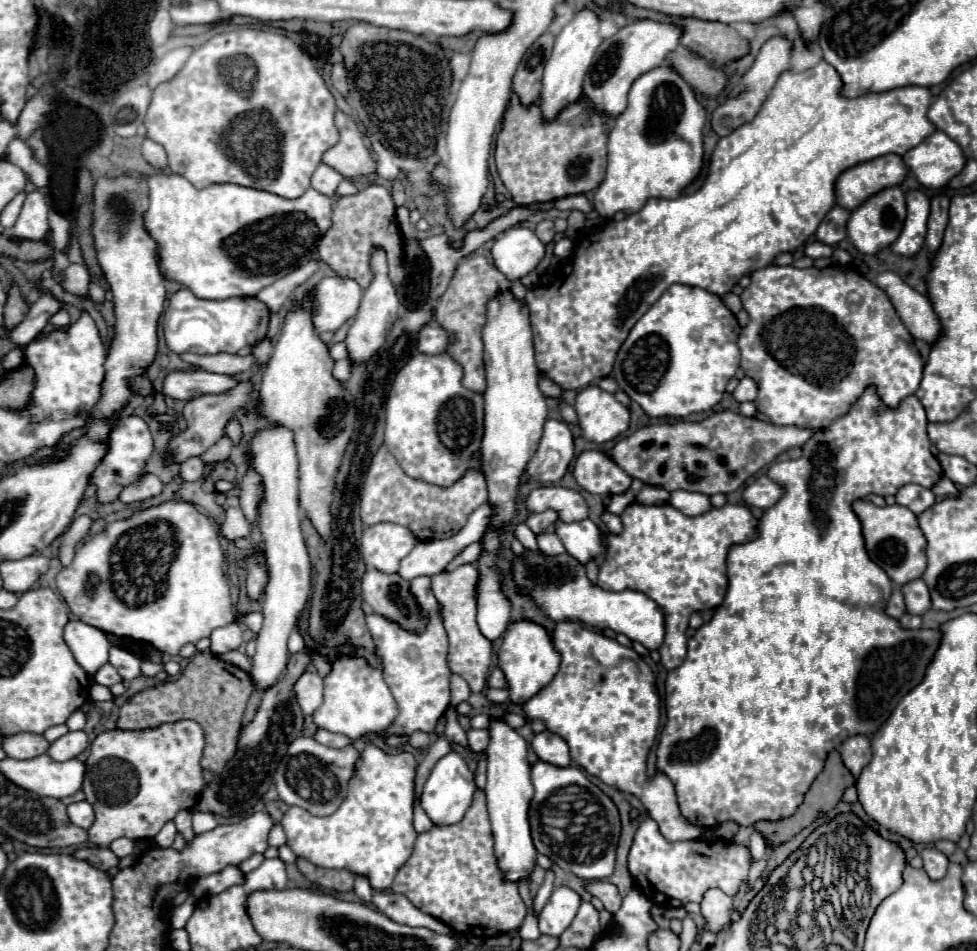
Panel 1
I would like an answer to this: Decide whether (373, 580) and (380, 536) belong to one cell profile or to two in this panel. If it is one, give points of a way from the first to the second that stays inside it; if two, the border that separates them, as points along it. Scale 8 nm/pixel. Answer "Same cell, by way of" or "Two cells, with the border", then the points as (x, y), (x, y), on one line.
Two cells, with the border (367, 569), (377, 569), (378, 571), (382, 571), (382, 573), (387, 574), (394, 574), (398, 572)

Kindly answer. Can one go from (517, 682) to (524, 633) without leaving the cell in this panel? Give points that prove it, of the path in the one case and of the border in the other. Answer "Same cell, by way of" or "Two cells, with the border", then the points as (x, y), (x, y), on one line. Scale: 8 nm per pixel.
Same cell, by way of (525, 658)

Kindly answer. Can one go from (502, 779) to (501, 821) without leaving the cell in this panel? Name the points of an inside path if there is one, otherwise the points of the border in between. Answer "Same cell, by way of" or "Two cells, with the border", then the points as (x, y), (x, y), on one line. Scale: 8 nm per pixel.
Same cell, by way of (505, 800)

